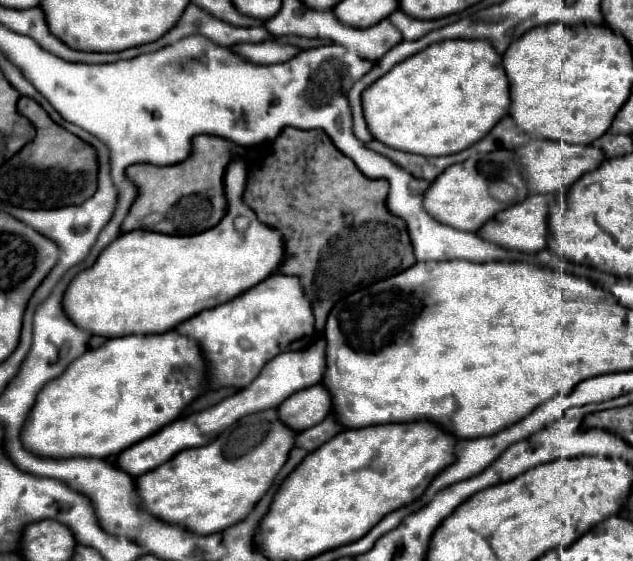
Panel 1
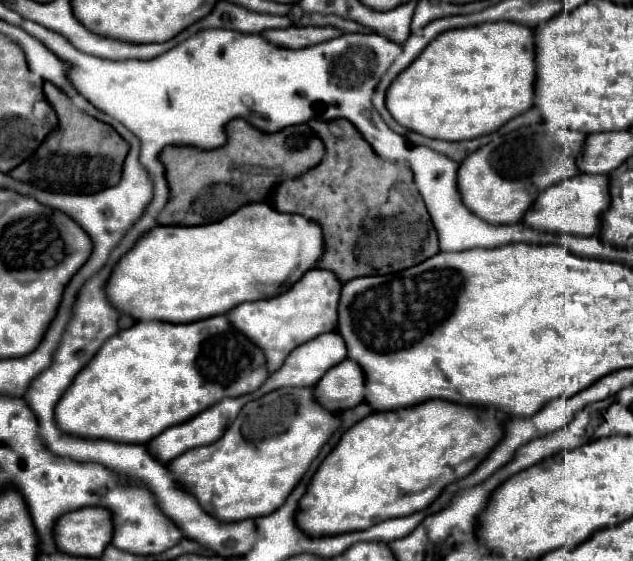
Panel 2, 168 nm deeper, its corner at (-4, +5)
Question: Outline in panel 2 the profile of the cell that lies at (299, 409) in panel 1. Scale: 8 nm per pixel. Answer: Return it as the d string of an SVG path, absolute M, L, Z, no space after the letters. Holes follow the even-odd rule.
M343 360L315 384L315 400L331 410L343 412L363 400L363 372L351 360Z

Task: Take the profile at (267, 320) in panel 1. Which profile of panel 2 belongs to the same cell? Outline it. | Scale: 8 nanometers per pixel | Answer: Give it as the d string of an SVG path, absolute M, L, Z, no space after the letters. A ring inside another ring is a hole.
M313 268L313 270L307 270L283 294L267 300L247 302L247 304L243 302L231 308L225 316L235 330L239 330L243 336L247 336L247 340L251 340L257 348L263 350L267 358L267 370L275 372L293 348L297 348L299 344L305 344L307 340L323 332L335 330L339 292L341 292L341 284L339 280L335 280L333 272Z

